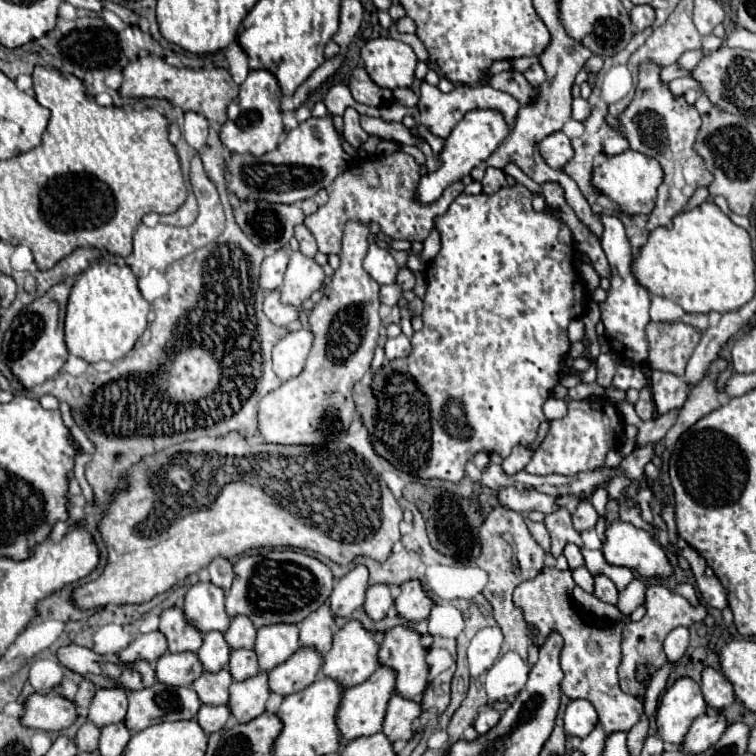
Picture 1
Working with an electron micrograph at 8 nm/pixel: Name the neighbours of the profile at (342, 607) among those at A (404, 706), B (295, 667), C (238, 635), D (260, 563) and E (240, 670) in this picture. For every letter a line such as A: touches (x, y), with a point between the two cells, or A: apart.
A: apart
B: apart
C: apart
D: touches (331, 591)
E: apart

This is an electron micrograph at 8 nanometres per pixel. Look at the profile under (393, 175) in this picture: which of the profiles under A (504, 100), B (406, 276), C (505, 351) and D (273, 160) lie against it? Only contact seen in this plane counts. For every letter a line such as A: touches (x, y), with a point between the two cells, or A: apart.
A: apart
B: apart
C: touches (447, 208)
D: touches (341, 173)

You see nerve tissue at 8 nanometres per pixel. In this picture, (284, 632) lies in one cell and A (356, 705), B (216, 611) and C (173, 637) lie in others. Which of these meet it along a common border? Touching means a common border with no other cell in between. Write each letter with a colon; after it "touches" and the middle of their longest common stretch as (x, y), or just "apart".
A: apart
B: apart
C: apart

